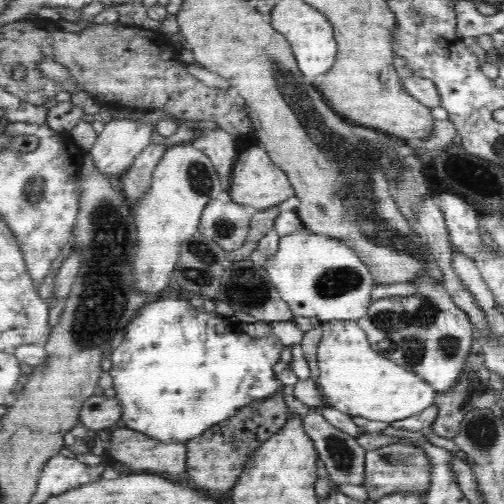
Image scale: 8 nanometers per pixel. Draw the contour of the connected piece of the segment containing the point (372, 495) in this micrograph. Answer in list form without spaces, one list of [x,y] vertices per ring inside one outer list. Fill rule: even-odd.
[[[398,442],[365,451],[365,477],[361,485],[366,488],[370,500],[376,502],[396,492],[418,493],[425,498],[431,484],[431,463],[423,449]]]

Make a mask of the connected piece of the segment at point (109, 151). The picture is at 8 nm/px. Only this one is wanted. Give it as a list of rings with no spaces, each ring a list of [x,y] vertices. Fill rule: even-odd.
[[[115,118],[105,124],[88,152],[96,169],[117,182],[131,168],[137,154],[152,142],[152,136],[150,123]]]

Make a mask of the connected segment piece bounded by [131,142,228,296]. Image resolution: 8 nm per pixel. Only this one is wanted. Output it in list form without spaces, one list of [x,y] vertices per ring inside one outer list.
[[[191,142],[170,146],[164,151],[152,172],[152,184],[141,200],[131,205],[136,230],[136,282],[148,296],[173,284],[171,274],[179,261],[180,245],[198,231],[198,222],[204,206],[228,190],[212,161]]]

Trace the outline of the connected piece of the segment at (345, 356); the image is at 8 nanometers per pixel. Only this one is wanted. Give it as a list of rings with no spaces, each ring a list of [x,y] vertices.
[[[356,321],[324,322],[321,328],[323,336],[317,348],[319,378],[316,383],[328,406],[352,417],[390,423],[421,413],[435,403],[437,392],[432,385],[378,354]]]

